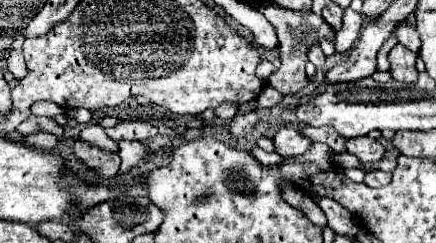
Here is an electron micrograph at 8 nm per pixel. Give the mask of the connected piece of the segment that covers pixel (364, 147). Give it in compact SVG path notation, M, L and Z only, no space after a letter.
M363 136L363 138L353 138L353 140L347 140L345 142L345 148L349 154L355 154L361 162L377 162L383 158L385 154L385 148L381 142L369 138L369 136Z

